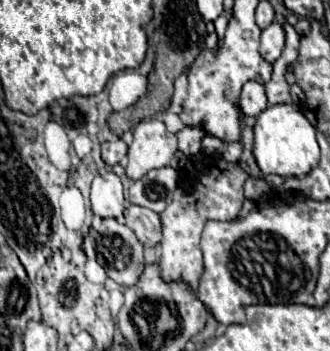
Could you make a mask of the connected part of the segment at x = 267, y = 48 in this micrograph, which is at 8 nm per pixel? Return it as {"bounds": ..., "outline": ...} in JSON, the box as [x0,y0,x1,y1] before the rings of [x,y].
{"bounds":[260,21,286,63],"outline":[[[280,21],[270,23],[270,25],[262,31],[260,55],[262,55],[266,61],[274,63],[274,61],[280,57],[280,53],[282,53],[284,37],[286,37],[286,33],[284,33],[284,25],[282,25]]]}

